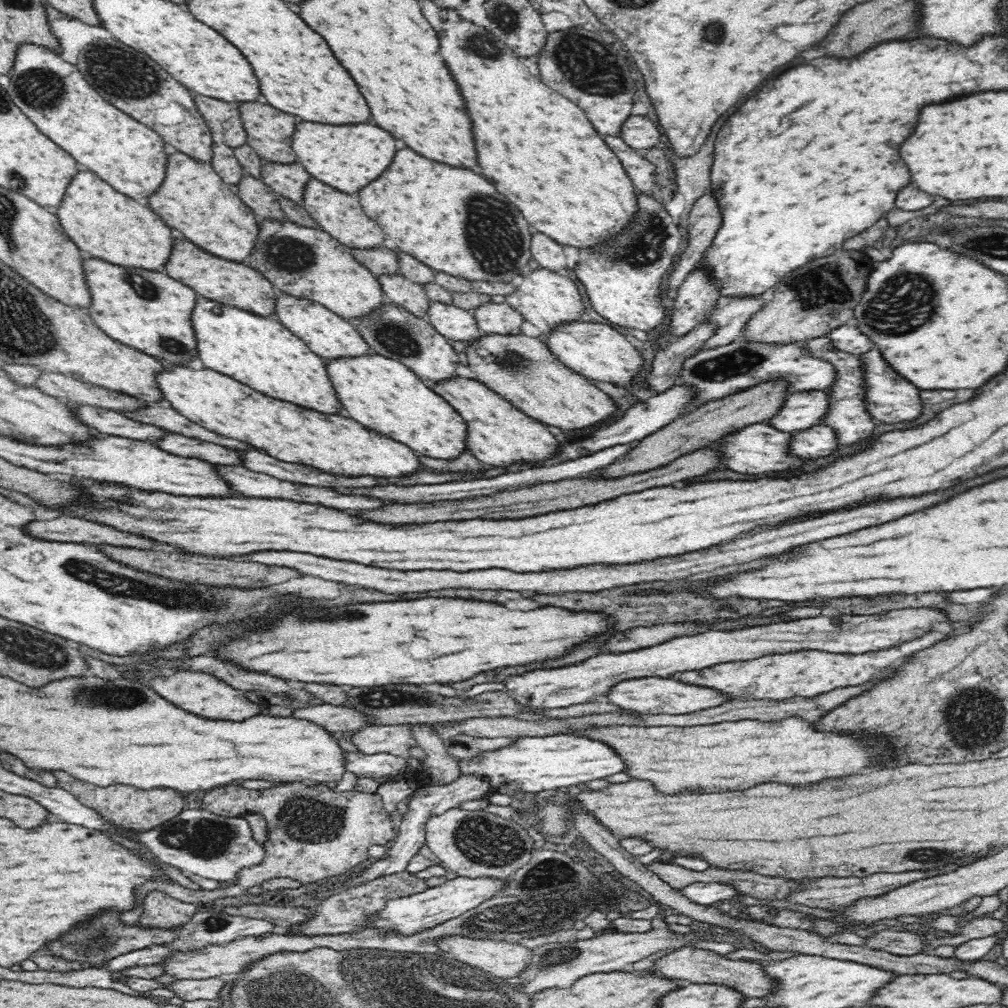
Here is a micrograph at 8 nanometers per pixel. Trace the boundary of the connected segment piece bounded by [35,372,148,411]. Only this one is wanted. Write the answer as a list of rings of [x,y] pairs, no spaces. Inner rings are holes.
[[[44,372],[36,380],[35,386],[48,396],[66,398],[76,404],[90,404],[108,410],[140,410],[148,407],[148,403],[141,402],[128,394],[115,390],[108,390],[80,379],[60,373]]]

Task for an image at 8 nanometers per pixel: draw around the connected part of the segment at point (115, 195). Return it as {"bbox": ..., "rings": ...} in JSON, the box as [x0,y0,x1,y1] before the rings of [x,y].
{"bbox":[53,167,176,272],"rings":[[[79,167],[77,174],[70,180],[69,186],[66,186],[62,201],[53,210],[62,228],[64,228],[64,232],[84,255],[100,258],[120,266],[132,266],[138,269],[165,272],[166,260],[168,260],[174,249],[173,238],[176,234],[175,231],[162,221],[161,217],[149,206],[144,206],[138,201],[118,192],[96,173]]]}

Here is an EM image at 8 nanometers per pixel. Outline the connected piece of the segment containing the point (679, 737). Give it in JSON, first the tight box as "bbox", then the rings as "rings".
{"bbox":[574,718,866,794],"rings":[[[784,718],[784,720],[738,720],[734,722],[726,721],[720,722],[718,724],[707,724],[701,726],[694,727],[676,727],[676,726],[612,726],[610,728],[590,728],[590,730],[581,730],[575,731],[574,733],[577,736],[586,736],[591,738],[591,740],[597,740],[603,742],[608,746],[611,746],[619,754],[621,760],[625,763],[626,768],[628,768],[628,772],[626,774],[630,774],[632,778],[636,778],[638,780],[646,780],[654,782],[654,788],[660,790],[660,792],[664,792],[664,794],[674,794],[674,792],[682,792],[682,790],[701,790],[701,792],[720,792],[720,790],[746,790],[746,788],[752,788],[752,786],[756,786],[756,784],[764,784],[764,782],[794,782],[794,786],[806,786],[806,782],[822,782],[822,780],[826,780],[826,778],[842,778],[842,774],[854,774],[854,770],[862,770],[862,768],[866,768],[866,750],[862,748],[862,746],[858,746],[858,742],[850,742],[850,738],[834,738],[834,734],[814,734],[814,726],[812,724],[808,724],[807,720],[802,720],[802,718]]]}

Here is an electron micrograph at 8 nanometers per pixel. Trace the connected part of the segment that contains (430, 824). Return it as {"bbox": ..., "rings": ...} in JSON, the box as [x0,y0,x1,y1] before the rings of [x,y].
{"bbox":[424,808,535,878],"rings":[[[452,808],[442,814],[432,814],[424,824],[425,844],[442,862],[446,870],[468,878],[507,878],[522,868],[531,858],[535,836],[528,828],[483,810]]]}

